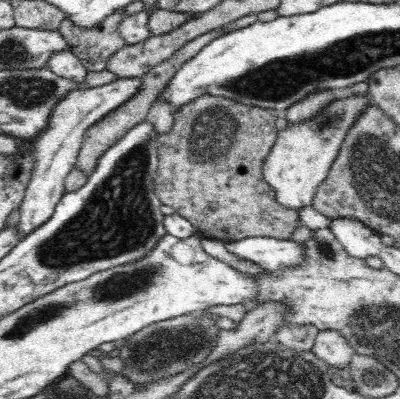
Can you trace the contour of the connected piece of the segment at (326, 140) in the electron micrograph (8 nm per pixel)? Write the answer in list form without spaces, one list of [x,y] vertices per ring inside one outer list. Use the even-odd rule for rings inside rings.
[[[369,91],[362,96],[352,93],[347,98],[335,98],[313,118],[292,123],[278,132],[278,140],[264,164],[264,179],[282,206],[301,209],[312,204],[316,189],[326,180],[338,158],[346,134],[356,124],[356,120],[360,120],[360,116],[372,106],[377,106],[377,103]]]

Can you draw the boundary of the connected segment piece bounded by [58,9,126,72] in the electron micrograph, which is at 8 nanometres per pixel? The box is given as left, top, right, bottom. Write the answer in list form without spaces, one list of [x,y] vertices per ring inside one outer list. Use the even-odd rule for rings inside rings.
[[[122,9],[111,14],[93,29],[80,29],[65,18],[58,33],[64,37],[68,50],[80,59],[88,72],[100,72],[106,68],[110,55],[126,45],[118,32],[120,22]]]

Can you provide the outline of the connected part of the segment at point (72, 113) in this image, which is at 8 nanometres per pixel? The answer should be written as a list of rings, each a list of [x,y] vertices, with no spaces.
[[[141,77],[117,78],[114,82],[99,87],[70,91],[64,100],[60,100],[60,104],[54,108],[47,129],[40,133],[36,142],[28,144],[35,150],[36,164],[33,166],[33,174],[18,208],[19,222],[16,228],[19,242],[26,240],[34,230],[40,230],[39,226],[54,214],[56,205],[64,195],[64,182],[76,165],[86,130],[106,118],[116,108],[132,100],[140,87]]]

